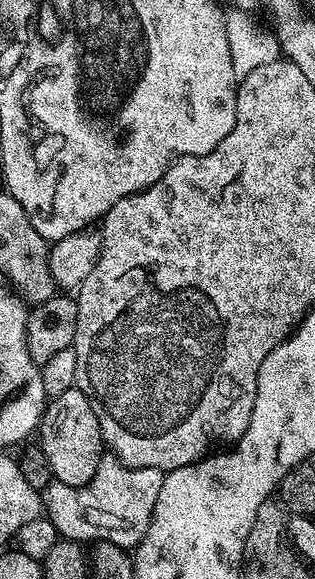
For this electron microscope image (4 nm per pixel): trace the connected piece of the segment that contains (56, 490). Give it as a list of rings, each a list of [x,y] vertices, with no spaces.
[[[111,452],[102,454],[95,476],[82,486],[53,480],[43,491],[44,517],[55,524],[58,535],[70,542],[110,542],[132,551],[147,536],[147,524],[155,512],[155,500],[163,488],[166,471],[135,468],[119,461]]]

